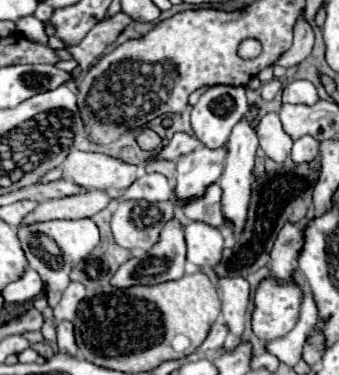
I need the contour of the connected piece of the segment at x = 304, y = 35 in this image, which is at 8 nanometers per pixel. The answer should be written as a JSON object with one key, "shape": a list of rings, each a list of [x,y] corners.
{"shape":[[[300,17],[296,21],[296,27],[294,27],[294,41],[292,41],[292,47],[288,51],[284,51],[274,65],[282,65],[282,67],[294,67],[298,63],[302,63],[310,51],[312,51],[312,45],[314,45],[314,31],[312,27]]]}

